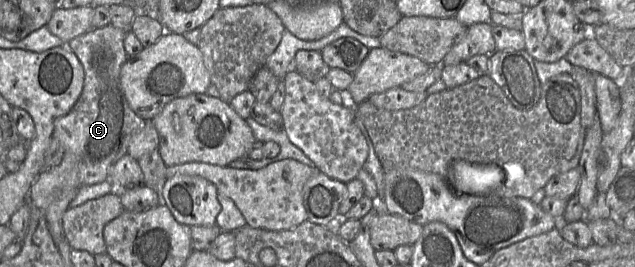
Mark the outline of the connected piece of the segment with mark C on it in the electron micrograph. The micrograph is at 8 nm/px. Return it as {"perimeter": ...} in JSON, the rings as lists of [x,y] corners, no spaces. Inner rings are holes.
{"perimeter":[[[110,24],[91,29],[66,44],[83,66],[84,83],[71,110],[55,120],[52,138],[44,156],[43,170],[48,170],[58,165],[65,154],[70,154],[71,172],[67,176],[67,185],[45,211],[48,229],[56,245],[66,240],[62,218],[79,188],[108,180],[109,169],[128,154],[132,136],[146,122],[130,108],[120,83],[120,70],[128,59],[124,49],[127,32]]]}

